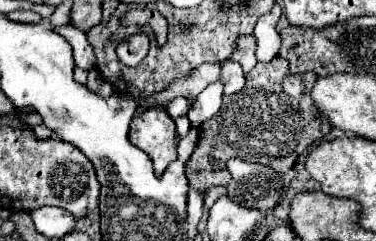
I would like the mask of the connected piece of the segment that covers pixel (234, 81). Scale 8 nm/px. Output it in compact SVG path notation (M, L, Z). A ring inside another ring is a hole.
M223 62L221 66L221 82L225 84L225 94L235 94L245 86L245 74L241 64L237 62Z

